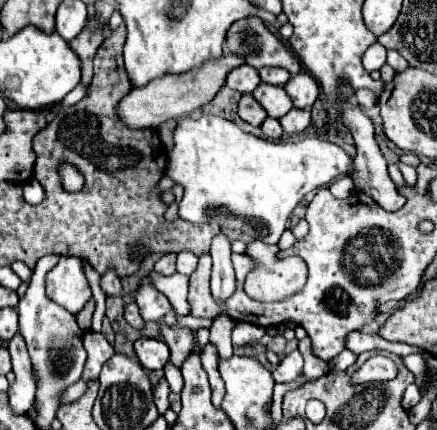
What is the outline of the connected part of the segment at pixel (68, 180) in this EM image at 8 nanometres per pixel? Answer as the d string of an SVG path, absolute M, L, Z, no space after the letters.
M70 163L58 165L58 177L60 177L60 183L66 191L80 191L82 185L84 185L82 171L76 165L70 165Z

